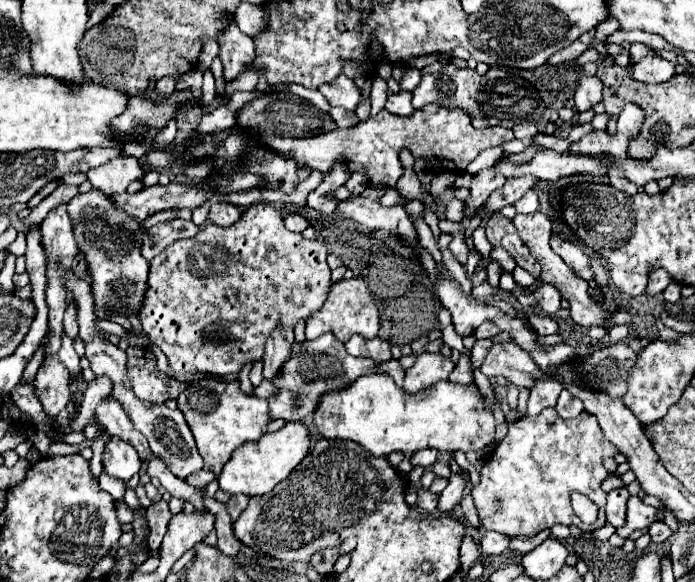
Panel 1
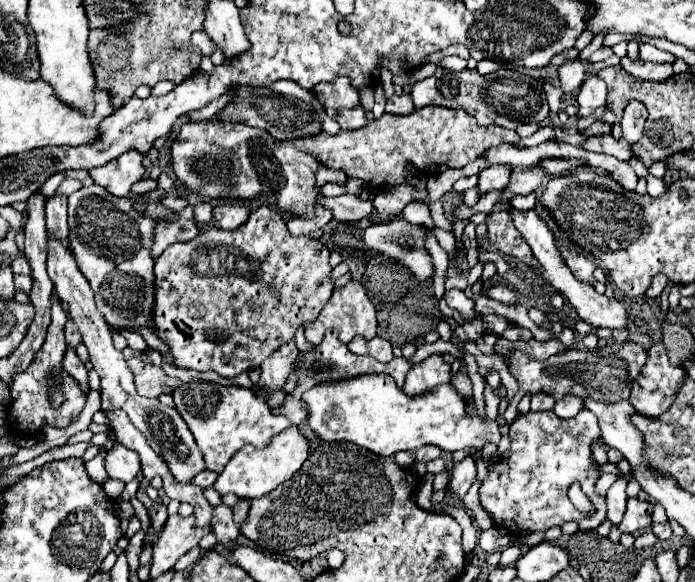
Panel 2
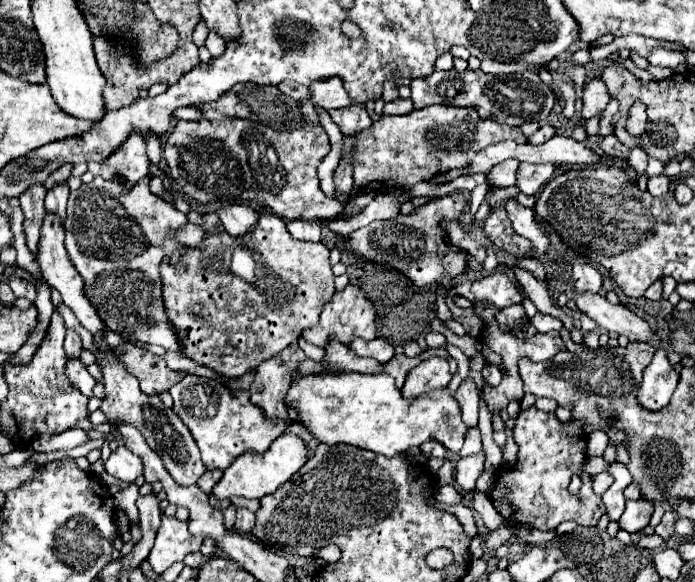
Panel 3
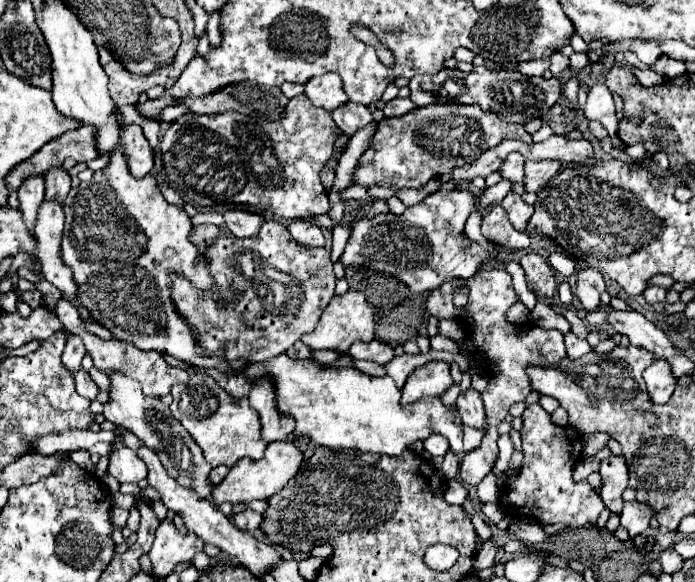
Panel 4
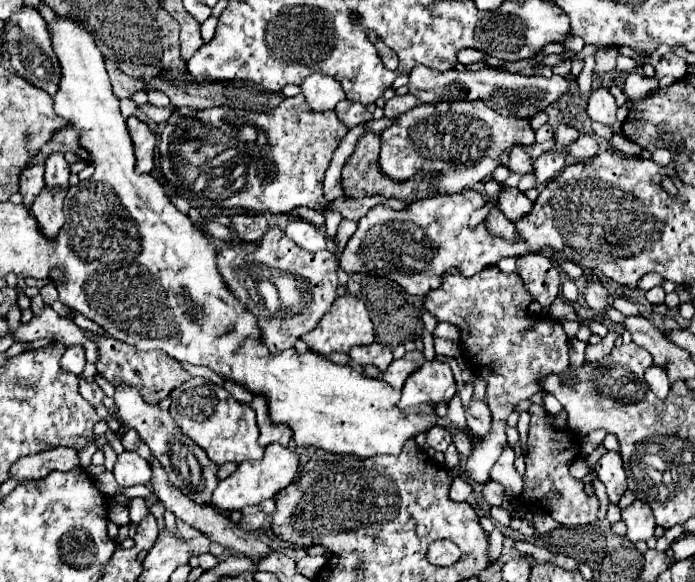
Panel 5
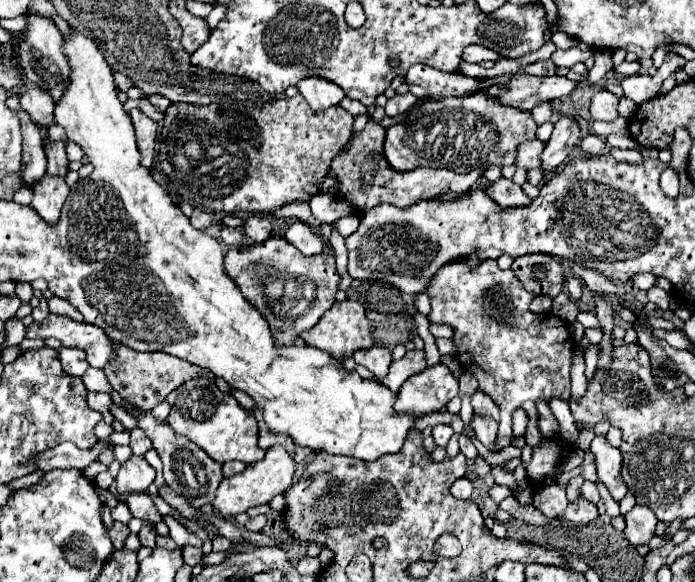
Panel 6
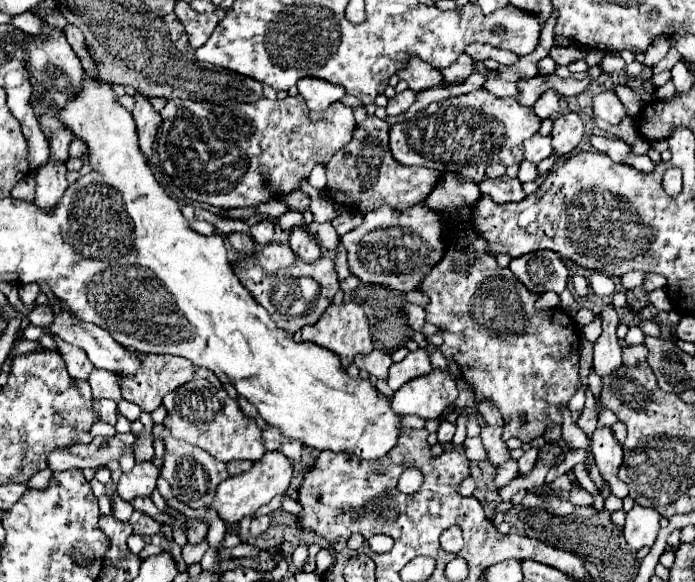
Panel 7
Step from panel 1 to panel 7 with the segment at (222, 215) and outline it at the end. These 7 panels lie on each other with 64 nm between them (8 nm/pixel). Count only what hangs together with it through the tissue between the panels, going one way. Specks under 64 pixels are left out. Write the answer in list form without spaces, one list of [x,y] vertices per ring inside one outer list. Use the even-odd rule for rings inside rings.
[[[264,220],[256,226],[250,228],[250,236],[260,244],[260,246],[266,246],[274,240],[274,224],[270,220]]]

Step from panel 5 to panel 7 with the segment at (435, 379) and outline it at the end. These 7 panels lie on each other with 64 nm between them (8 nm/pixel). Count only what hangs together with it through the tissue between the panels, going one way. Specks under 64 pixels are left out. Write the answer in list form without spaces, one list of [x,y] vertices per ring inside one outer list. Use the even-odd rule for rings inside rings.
[[[436,370],[404,384],[404,388],[400,388],[392,398],[392,410],[396,414],[414,414],[424,420],[440,418],[456,396],[458,388],[454,380]]]

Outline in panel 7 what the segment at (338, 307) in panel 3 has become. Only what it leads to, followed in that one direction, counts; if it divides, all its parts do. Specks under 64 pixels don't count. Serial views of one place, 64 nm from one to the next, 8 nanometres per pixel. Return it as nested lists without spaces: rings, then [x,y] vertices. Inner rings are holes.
[[[354,302],[328,306],[328,310],[320,316],[320,320],[316,324],[310,324],[310,326],[302,328],[302,340],[314,342],[314,344],[324,346],[324,348],[332,350],[334,354],[338,354],[340,360],[342,360],[344,370],[354,362],[354,358],[358,354],[370,354],[374,350],[372,338],[370,338],[370,322],[364,316],[362,308]]]

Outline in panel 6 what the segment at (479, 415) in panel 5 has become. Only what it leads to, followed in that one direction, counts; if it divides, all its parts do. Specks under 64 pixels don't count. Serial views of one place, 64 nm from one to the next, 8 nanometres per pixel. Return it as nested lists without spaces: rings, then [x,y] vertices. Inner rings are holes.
[[[476,416],[472,418],[472,428],[476,430],[476,438],[494,452],[496,446],[496,432],[498,432],[498,422],[492,418],[484,418],[484,416]]]

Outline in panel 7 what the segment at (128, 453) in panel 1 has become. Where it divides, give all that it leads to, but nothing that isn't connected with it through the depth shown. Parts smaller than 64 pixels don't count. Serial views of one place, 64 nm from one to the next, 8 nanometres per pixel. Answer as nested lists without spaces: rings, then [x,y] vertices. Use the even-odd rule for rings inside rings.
[[[152,462],[136,464],[130,472],[122,474],[118,484],[118,494],[122,500],[132,502],[134,498],[150,498],[156,490],[156,480],[160,470]]]

